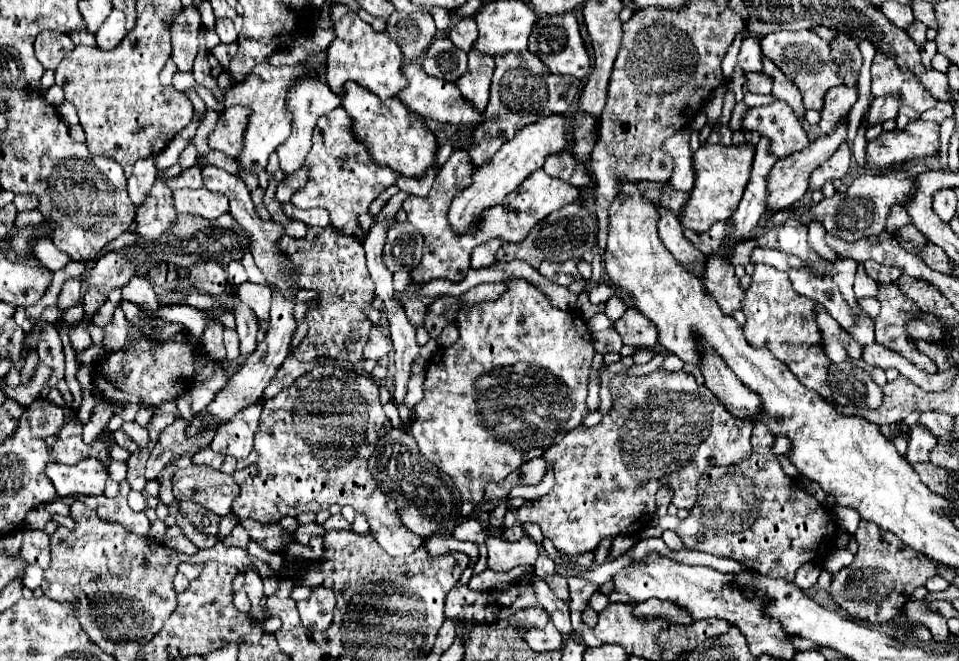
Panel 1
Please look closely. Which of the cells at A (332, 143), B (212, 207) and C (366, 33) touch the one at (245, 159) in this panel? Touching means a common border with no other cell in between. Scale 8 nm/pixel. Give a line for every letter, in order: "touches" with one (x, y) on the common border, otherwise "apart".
A: apart
B: apart
C: touches (325, 64)

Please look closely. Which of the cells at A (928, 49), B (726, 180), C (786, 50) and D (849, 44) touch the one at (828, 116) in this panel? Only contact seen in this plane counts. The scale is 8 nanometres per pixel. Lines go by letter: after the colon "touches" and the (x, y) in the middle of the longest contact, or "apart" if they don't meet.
A: apart
B: apart
C: touches (826, 93)
D: touches (849, 86)

